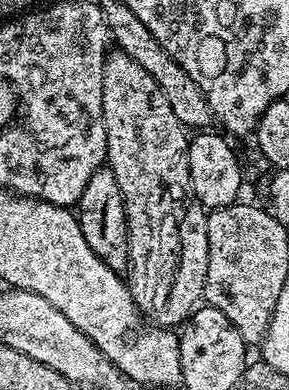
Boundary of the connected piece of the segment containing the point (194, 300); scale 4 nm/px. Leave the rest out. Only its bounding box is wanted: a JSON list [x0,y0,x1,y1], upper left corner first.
[102,50,208,330]

